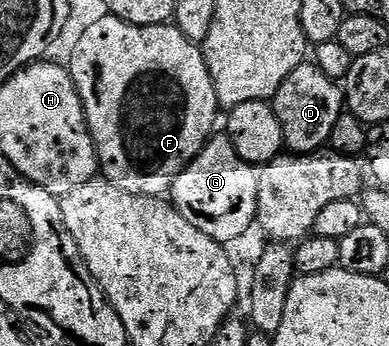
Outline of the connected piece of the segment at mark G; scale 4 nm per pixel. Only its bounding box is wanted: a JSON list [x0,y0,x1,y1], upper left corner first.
[170,135,259,243]

